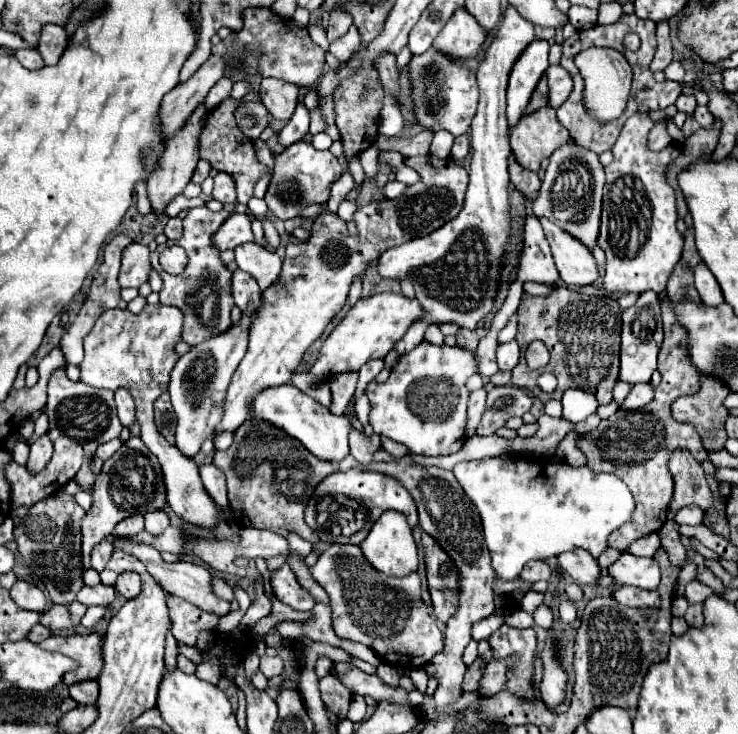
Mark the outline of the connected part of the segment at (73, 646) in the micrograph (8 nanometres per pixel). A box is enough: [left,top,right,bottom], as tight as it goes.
[39,635,103,685]

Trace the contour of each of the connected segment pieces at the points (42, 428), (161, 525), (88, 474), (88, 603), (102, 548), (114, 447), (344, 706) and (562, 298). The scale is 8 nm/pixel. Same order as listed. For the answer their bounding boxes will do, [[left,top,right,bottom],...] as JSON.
[[27,413,49,445],[145,511,169,535],[74,457,95,490],[77,585,115,607],[91,539,115,573],[95,437,122,461],[319,675,351,717],[511,287,621,405]]

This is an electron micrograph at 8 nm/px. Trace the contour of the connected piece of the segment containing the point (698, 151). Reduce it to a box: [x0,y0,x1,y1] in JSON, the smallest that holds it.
[667,119,721,217]

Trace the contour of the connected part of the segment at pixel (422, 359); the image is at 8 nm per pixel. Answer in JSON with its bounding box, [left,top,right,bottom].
[365,341,477,455]

